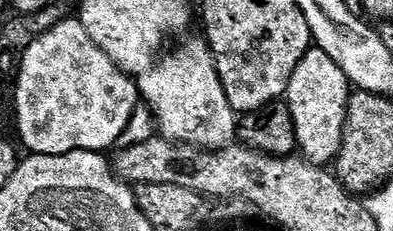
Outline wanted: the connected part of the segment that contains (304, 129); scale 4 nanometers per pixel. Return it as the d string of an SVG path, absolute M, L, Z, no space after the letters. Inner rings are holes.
M317 48L308 50L298 68L294 68L294 76L290 76L286 101L290 116L294 116L299 153L316 166L327 167L336 161L343 140L349 97L350 83L342 68L326 52Z

